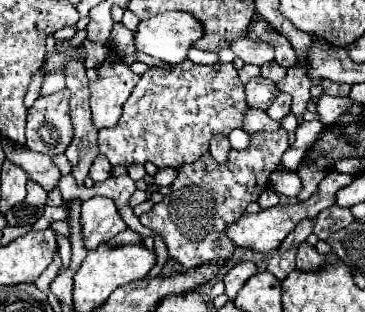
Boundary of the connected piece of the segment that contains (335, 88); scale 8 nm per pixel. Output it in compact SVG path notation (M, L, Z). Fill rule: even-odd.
M323 79L321 81L321 85L325 87L325 91L327 91L327 95L347 95L349 93L349 85L345 85L345 83L331 83L329 79Z

